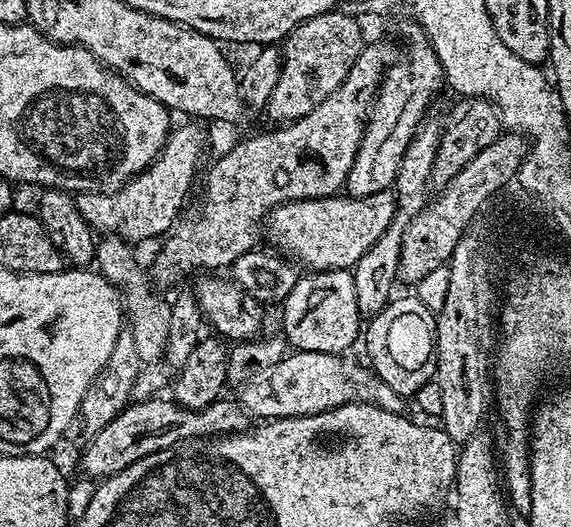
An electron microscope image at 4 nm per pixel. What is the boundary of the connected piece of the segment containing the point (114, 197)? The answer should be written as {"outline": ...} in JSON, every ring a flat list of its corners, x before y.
{"outline":[[183,122,180,126,172,127,167,135,165,146,159,151,159,157,149,165,144,172,137,175,126,184,116,189,115,192,77,192,74,193,77,202,77,210,81,210,81,218,96,234,106,234,108,236,120,236,122,240,136,242,135,240,151,240,154,236,162,237,170,233,175,227,175,221,179,219,184,211,183,203,187,200,187,195,191,192,191,186,195,182,195,171,199,168,199,159,203,156,203,147,207,144,207,136,198,128,198,123]]}

